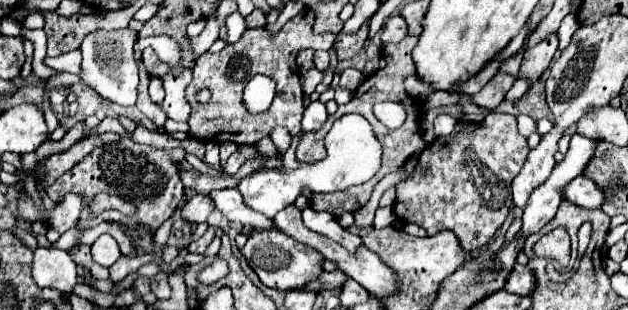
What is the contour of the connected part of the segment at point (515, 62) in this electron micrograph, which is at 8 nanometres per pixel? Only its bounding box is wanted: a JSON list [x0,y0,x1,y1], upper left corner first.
[499,50,524,79]

